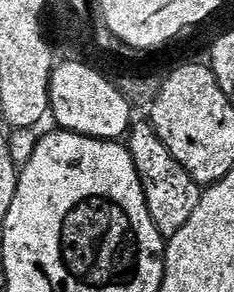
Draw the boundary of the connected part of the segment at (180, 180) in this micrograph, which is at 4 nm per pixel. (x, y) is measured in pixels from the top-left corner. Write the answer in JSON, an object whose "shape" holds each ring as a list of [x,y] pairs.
{"shape":[[[134,123],[127,133],[127,147],[135,162],[135,170],[141,179],[147,210],[151,214],[151,222],[155,222],[155,230],[159,230],[159,234],[166,238],[179,234],[187,218],[195,214],[195,206],[199,206],[203,191],[202,185],[196,184],[191,174],[187,174],[187,170],[183,170],[183,166],[175,162],[171,150],[163,146],[152,124]]]}

